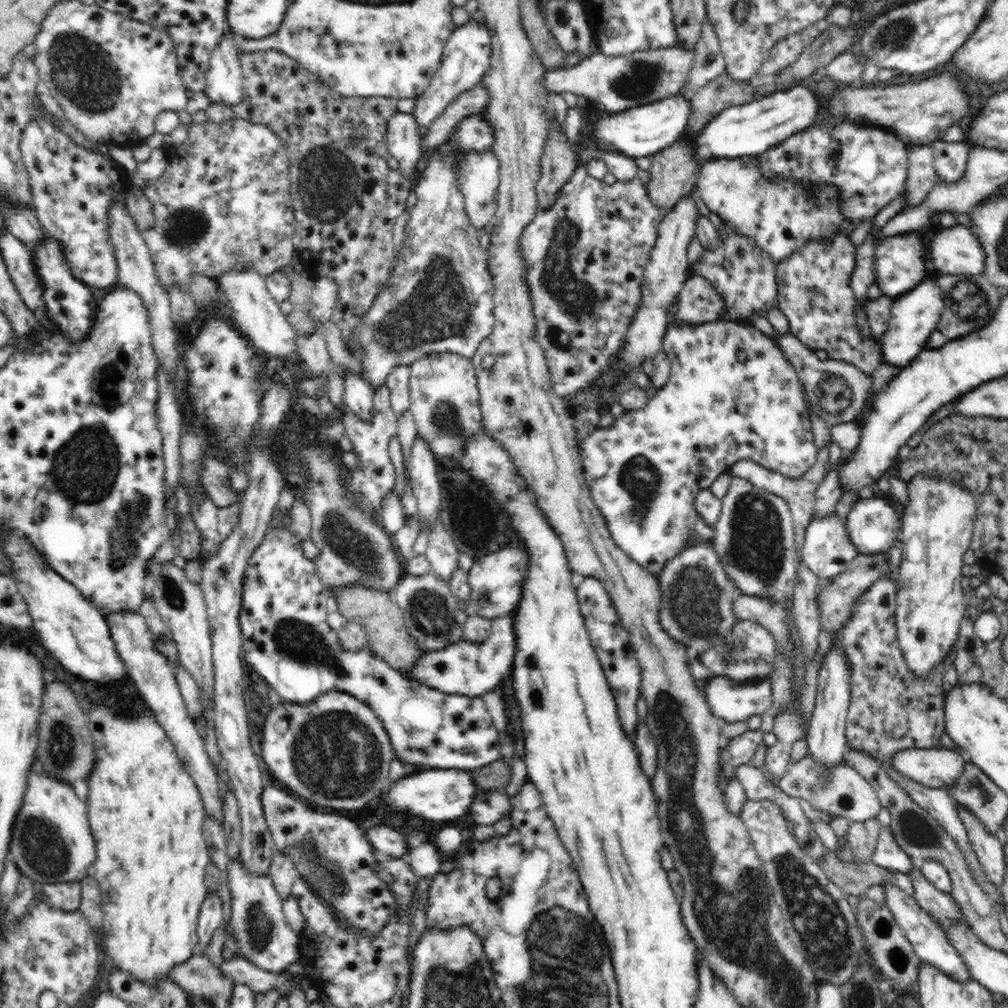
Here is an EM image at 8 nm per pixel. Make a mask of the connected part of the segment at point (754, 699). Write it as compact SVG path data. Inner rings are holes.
M713 675L704 682L697 682L702 689L708 706L714 716L723 718L725 722L746 721L750 716L771 712L772 684L768 678L762 678L753 682L741 682L725 676Z

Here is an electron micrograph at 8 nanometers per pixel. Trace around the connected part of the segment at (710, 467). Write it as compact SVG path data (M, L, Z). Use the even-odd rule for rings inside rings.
M718 320L690 325L670 322L668 330L664 334L662 351L667 354L671 364L668 382L660 387L654 397L648 399L648 402L641 409L626 410L610 427L599 426L588 438L584 438L580 443L579 450L584 477L590 488L592 501L594 501L601 516L604 518L611 538L634 562L644 567L646 571L654 576L657 576L664 568L666 561L674 558L687 545L689 540L710 542L713 538L715 530L702 521L702 517L700 517L694 506L695 499L702 490L710 489L716 478L728 471L728 468L731 468L736 462L749 459L773 472L780 472L780 474L790 479L798 479L810 470L818 457L810 415L804 403L806 395L803 384L801 379L798 378L792 363L786 358L774 338L765 335L756 329L754 325L742 325L733 321ZM740 350L747 352L745 361L738 359Z

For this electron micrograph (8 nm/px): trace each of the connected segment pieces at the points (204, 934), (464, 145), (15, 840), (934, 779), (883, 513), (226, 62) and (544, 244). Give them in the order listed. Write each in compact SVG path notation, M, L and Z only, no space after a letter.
M208 890L202 906L197 922L197 952L202 955L206 947L209 946L211 938L216 928L223 926L222 919L222 901L217 895L217 891Z
M484 115L464 118L451 134L451 140L464 151L484 152L492 148L494 135L492 125Z
M29 771L26 782L24 800L12 824L12 840L8 848L9 858L18 865L21 874L30 877L34 882L41 884L80 882L82 878L92 873L91 864L97 857L96 843L90 831L86 804L80 801L72 785L52 778L47 772Z
M920 749L899 750L888 760L898 774L930 788L944 788L960 776L964 765L970 763L963 750Z
M870 493L860 498L846 516L846 531L859 554L885 553L898 545L902 522L889 498Z
M226 32L210 55L203 92L208 95L211 103L236 105L242 101L243 74L238 45L243 39L241 34Z
M581 162L576 166L572 178L562 186L562 190L556 196L556 202L546 208L546 210L536 210L534 220L524 228L522 236L520 236L520 251L523 253L526 267L526 283L530 289L530 299L532 299L532 309L536 315L536 341L540 343L544 349L544 356L547 360L550 378L552 380L553 392L565 397L566 400L578 391L593 385L607 371L608 365L612 359L617 357L621 351L624 342L624 335L628 330L628 325L632 322L637 308L640 306L641 299L641 282L643 281L643 272L648 265L651 256L651 250L654 248L656 239L658 238L658 225L662 222L665 213L652 204L648 196L645 183L638 178L630 180L630 182L620 182L617 180L613 185L604 183L603 180L592 178L586 171L585 165Z

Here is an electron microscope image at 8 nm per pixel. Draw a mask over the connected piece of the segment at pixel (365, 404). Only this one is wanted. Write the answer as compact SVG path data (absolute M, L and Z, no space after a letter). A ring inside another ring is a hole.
M346 371L343 376L343 402L346 410L353 412L360 420L370 422L374 418L374 389L359 375Z

